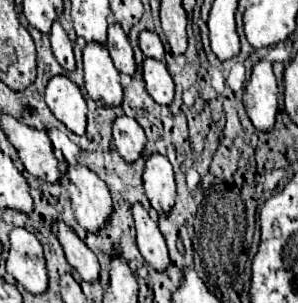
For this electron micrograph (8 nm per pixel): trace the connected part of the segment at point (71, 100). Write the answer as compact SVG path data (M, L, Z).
M55 75L45 87L45 103L53 115L77 135L85 133L87 103L79 87L67 75Z

